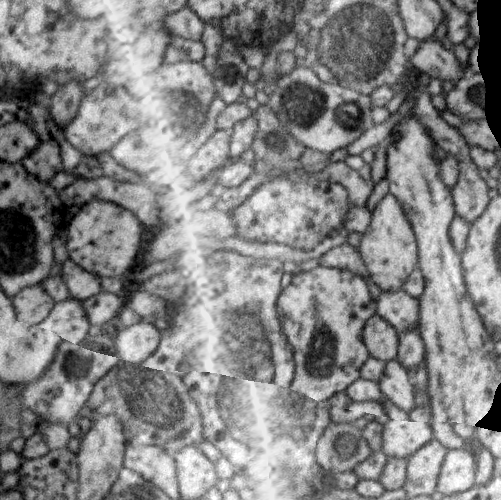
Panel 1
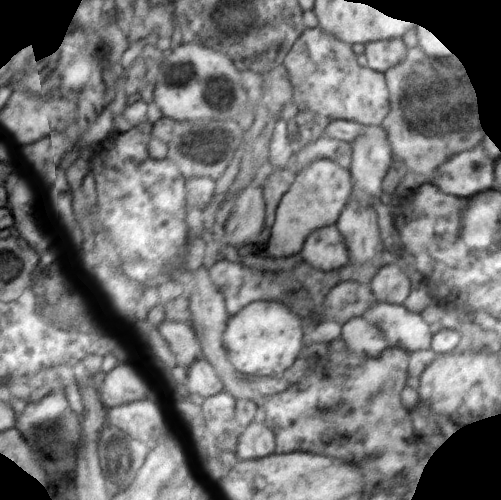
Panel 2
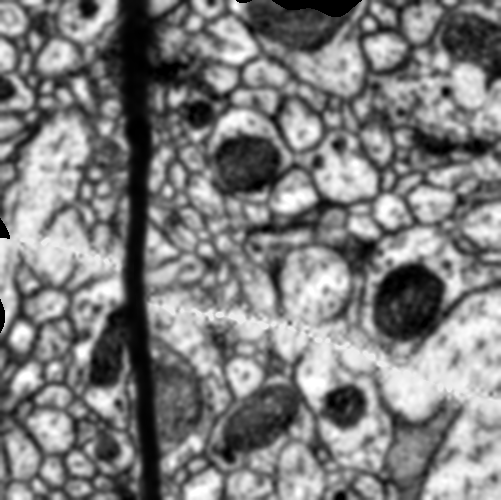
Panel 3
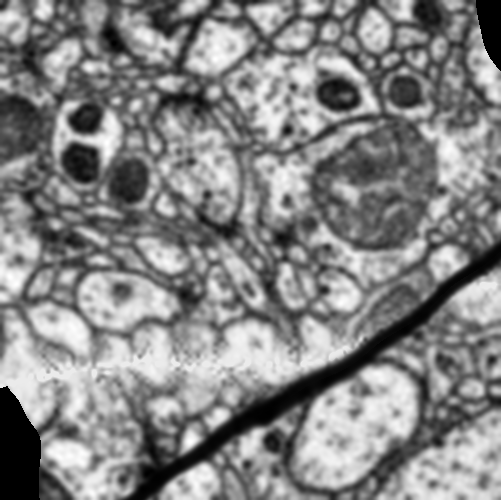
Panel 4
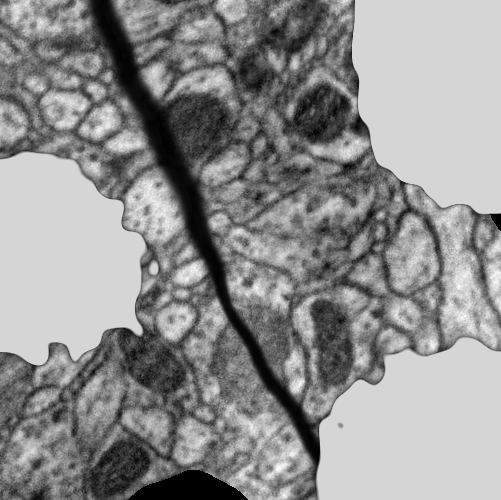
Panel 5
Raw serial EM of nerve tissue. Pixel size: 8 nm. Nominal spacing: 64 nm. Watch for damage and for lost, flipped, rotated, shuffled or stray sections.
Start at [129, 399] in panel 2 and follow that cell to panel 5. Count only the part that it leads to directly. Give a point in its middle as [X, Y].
[194, 442]

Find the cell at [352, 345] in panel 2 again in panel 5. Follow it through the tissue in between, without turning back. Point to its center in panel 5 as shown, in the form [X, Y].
[103, 119]

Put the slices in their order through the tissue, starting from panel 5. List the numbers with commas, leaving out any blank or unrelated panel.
5, 3, 1, 4, 2

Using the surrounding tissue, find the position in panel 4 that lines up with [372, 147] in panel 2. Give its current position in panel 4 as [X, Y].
[40, 314]

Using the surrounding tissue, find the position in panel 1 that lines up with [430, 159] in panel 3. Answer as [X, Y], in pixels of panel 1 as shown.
[16, 98]

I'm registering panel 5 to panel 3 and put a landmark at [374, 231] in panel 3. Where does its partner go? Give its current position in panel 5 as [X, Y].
[114, 145]

